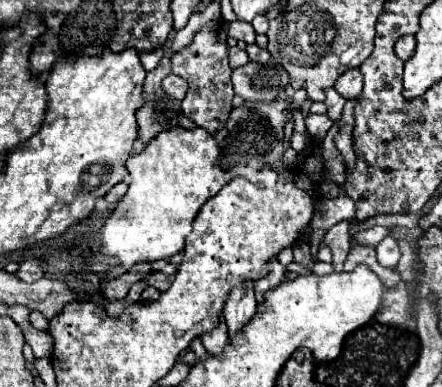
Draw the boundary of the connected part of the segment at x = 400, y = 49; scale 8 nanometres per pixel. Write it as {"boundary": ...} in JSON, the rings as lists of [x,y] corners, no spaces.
{"boundary":[[[405,35],[403,39],[399,39],[399,43],[395,45],[395,53],[403,61],[411,59],[413,53],[415,53],[415,37],[413,35]]]}

